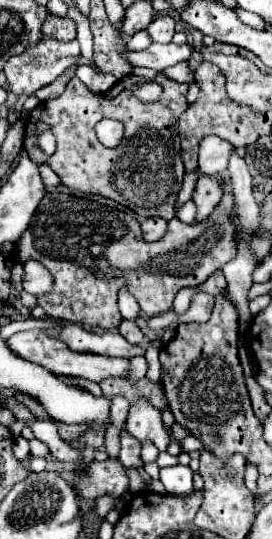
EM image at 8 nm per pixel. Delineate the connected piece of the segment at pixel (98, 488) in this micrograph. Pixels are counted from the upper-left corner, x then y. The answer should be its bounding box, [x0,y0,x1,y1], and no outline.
[75,460,129,500]

